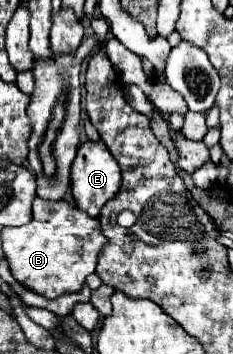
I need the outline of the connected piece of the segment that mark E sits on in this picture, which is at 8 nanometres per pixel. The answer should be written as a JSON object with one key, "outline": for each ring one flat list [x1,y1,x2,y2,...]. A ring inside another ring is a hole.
{"outline":[[86,141,78,147,78,155,72,163,72,193,74,193,74,201,76,201,78,209,86,211,90,217,98,217,104,203,118,195,120,181,122,181,120,167,102,141,100,143]]}

